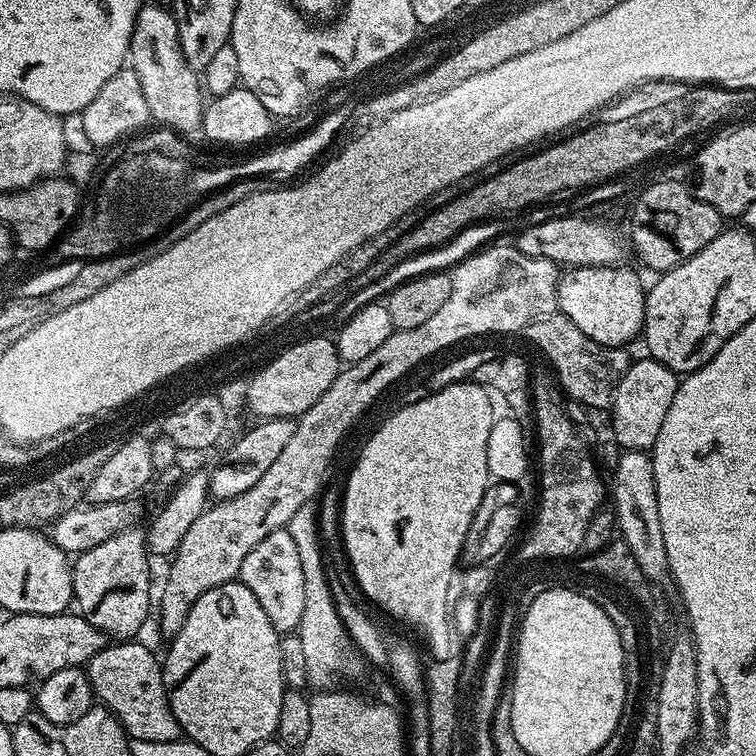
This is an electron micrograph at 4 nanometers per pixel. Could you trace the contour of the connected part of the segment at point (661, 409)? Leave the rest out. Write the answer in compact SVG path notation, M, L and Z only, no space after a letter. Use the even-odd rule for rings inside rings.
M643 359L637 364L636 361L629 363L623 378L616 384L610 405L616 441L621 449L633 452L650 450L656 445L658 430L662 430L662 422L666 422L666 410L670 410L670 402L674 402L678 383L677 373L671 372L665 364Z

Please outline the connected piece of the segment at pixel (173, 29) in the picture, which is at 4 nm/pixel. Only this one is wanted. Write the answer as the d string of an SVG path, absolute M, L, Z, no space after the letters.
M146 2L140 8L131 32L128 54L130 66L138 75L142 94L146 97L146 104L150 109L152 120L180 134L194 130L199 131L203 125L204 94L202 84L197 71L184 60L178 38L176 17L167 7L162 7L156 2Z

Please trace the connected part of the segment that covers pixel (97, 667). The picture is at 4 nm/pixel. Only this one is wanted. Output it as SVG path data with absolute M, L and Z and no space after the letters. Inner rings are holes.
M112 642L109 643L94 658L90 658L86 665L86 671L90 678L92 695L103 707L107 708L116 721L132 740L142 742L174 742L181 739L182 733L178 726L178 718L170 710L168 701L168 687L164 684L164 669L158 656L140 642Z

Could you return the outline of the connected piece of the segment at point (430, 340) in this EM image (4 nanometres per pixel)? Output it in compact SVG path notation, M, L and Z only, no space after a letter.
M473 254L467 259L464 259L459 264L451 269L450 275L452 285L450 286L450 298L446 298L446 302L442 302L442 306L436 311L431 318L426 318L426 322L422 322L422 326L414 326L410 330L393 331L390 338L386 338L386 342L382 342L382 346L378 346L378 350L374 350L374 354L369 354L367 358L362 358L362 362L357 364L349 364L341 367L340 373L334 378L334 382L330 382L330 390L326 390L326 394L322 394L322 398L318 398L318 402L314 402L314 406L310 406L310 410L306 410L296 420L296 429L294 435L290 438L290 442L286 442L286 447L282 449L282 454L278 454L278 458L270 465L270 470L266 470L266 474L262 474L260 481L254 486L250 486L250 490L245 490L244 493L238 494L229 500L217 500L209 503L202 514L198 514L198 519L190 525L190 530L186 530L186 535L182 538L182 542L178 546L178 550L173 552L170 557L172 565L168 568L168 577L164 580L164 589L159 589L158 604L160 600L160 632L165 638L171 638L178 634L178 630L182 630L182 622L186 622L186 614L190 614L190 606L194 606L194 602L198 602L198 598L202 598L202 594L206 594L206 590L214 590L214 586L222 586L223 584L231 584L239 577L242 570L242 561L246 559L246 554L250 554L250 550L254 550L254 546L258 546L258 542L262 542L262 538L266 538L266 534L274 534L274 530L279 528L287 528L290 518L294 518L294 514L301 506L313 503L321 495L322 489L325 487L324 475L328 472L328 467L331 466L331 456L335 454L336 447L340 444L340 439L348 432L348 427L391 386L395 380L400 380L407 374L411 368L419 366L423 360L428 360L431 356L439 354L443 348L448 348L451 344L456 344L459 340L464 340L467 336L484 336L487 332L516 332L528 327L536 320L542 319L544 316L551 316L557 311L556 299L558 298L558 286L560 285L561 269L552 260L543 260L542 258L530 258L529 256L513 255L513 260L509 262L508 269L505 270L504 276L500 272L480 272L479 255Z

